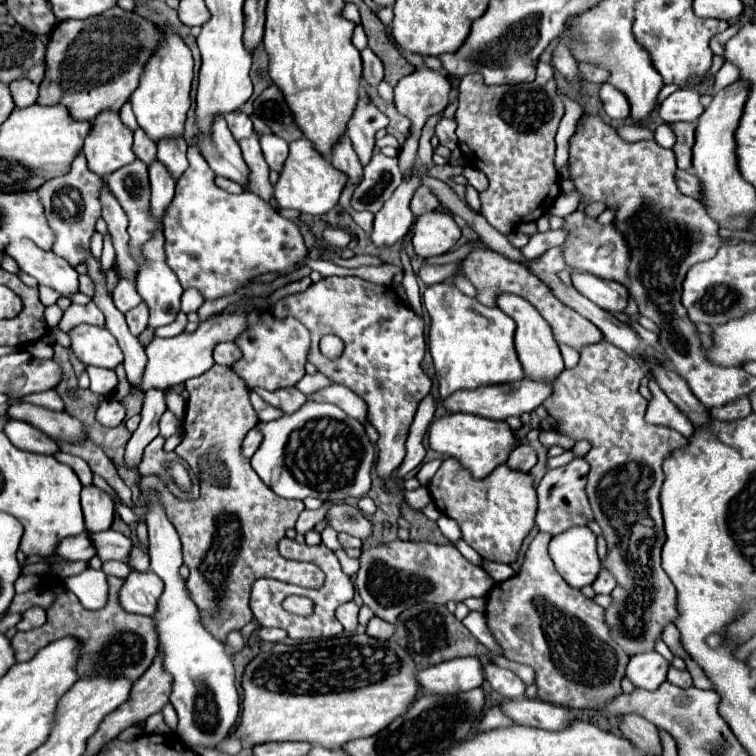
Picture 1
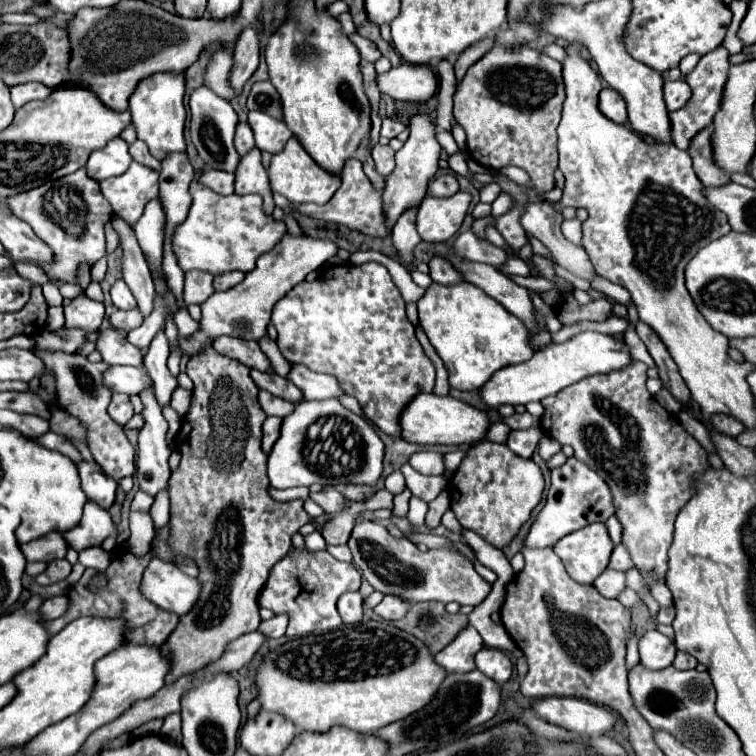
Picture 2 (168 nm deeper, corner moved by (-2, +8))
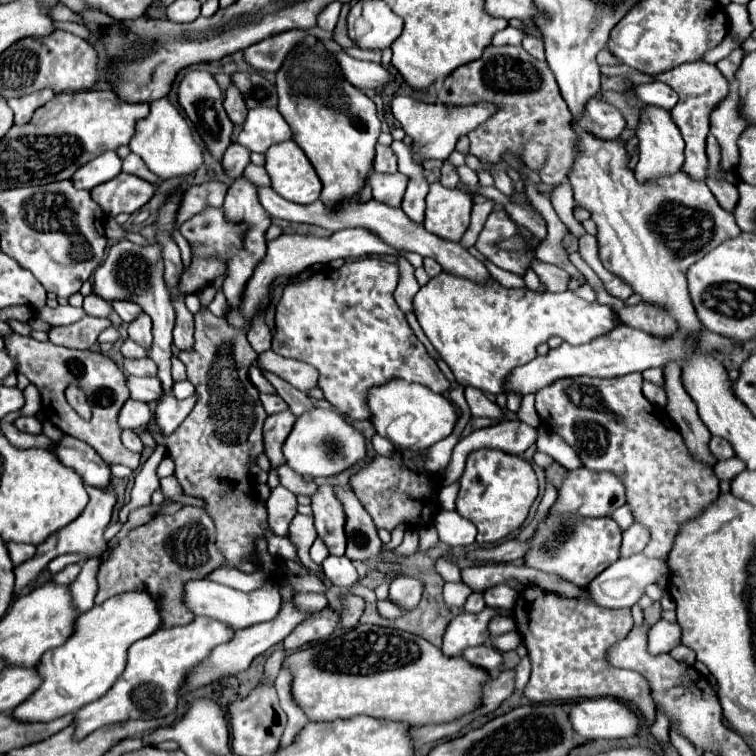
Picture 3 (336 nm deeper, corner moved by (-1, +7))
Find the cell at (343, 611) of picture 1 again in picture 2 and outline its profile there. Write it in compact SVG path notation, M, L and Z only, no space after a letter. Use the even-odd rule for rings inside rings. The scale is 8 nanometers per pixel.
M345 592L337 600L337 608L345 624L357 624L363 618L363 598L359 592Z

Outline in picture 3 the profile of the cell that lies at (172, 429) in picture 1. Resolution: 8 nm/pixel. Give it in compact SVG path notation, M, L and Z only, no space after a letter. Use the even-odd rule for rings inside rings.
M180 381L180 383L174 383L174 389L172 389L174 397L176 399L188 399L194 395L194 385L190 381Z

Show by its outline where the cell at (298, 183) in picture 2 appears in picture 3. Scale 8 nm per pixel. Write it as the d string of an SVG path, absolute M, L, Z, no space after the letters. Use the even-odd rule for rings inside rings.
M292 139L268 149L266 171L272 189L292 203L308 205L320 197L322 183L304 151Z

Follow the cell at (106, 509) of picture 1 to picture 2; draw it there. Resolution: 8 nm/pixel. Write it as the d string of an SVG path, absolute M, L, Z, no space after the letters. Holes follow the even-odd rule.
M77 462L81 480L83 480L83 490L87 492L89 500L97 500L103 508L111 508L113 500L115 500L115 490L117 490L117 482L107 476L101 466L97 462Z

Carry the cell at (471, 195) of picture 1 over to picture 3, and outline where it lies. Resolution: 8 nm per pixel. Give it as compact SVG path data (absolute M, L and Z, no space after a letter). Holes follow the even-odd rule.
M528 269L523 276L524 282L526 283L526 286L536 292L545 292L546 287L540 282L538 276L532 269Z

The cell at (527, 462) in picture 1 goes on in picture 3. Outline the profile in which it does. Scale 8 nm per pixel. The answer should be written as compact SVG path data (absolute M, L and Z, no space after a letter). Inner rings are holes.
M502 421L498 425L474 431L466 439L458 441L458 445L454 447L452 461L442 475L442 485L452 485L462 477L464 461L468 453L488 447L488 449L500 449L512 455L522 455L530 445L536 443L536 437L538 437L538 429L522 421Z

